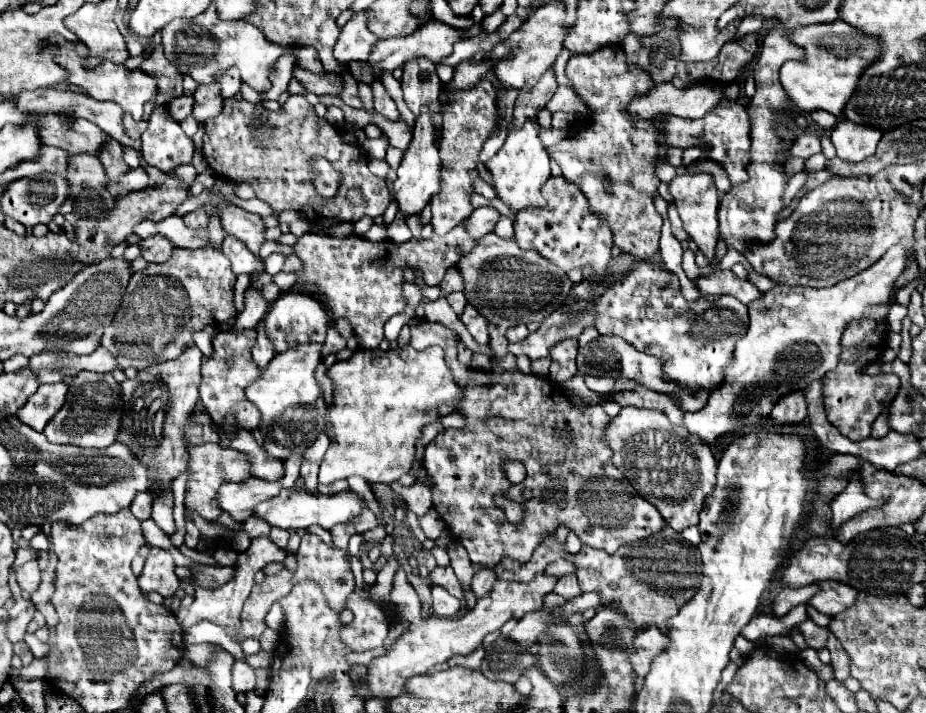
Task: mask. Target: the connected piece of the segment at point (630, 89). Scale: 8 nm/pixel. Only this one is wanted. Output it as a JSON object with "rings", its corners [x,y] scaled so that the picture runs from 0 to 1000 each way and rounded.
{"rings":[[[658,65],[649,67],[638,76],[619,76],[610,95],[612,109],[617,112],[619,126],[625,132],[625,137],[634,146],[636,157],[621,174],[621,185],[612,191],[602,205],[593,208],[593,219],[597,219],[606,238],[608,250],[617,258],[623,258],[627,269],[632,272],[636,292],[643,303],[647,303],[662,325],[662,342],[673,351],[675,356],[688,359],[692,365],[701,365],[712,351],[712,331],[716,306],[707,292],[707,275],[714,252],[710,250],[710,233],[714,230],[712,210],[714,210],[714,185],[710,185],[712,168],[686,168],[675,157],[675,146],[684,140],[684,135],[694,135],[697,129],[705,126],[705,109],[692,98],[688,90],[679,90],[675,84],[675,73],[671,65]]]}

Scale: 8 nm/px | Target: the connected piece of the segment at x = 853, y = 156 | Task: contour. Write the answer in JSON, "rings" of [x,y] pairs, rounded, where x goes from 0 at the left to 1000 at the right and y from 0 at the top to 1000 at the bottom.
{"rings":[[[908,165],[897,182],[897,196],[904,208],[904,219],[917,227],[930,227],[945,216],[945,208],[954,191],[945,177],[925,174]]]}

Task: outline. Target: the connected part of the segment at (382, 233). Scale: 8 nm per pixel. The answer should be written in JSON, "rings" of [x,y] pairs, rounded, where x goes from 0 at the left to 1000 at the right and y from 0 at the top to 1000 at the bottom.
{"rings":[[[404,314],[394,328],[388,331],[401,339],[409,339],[418,334],[417,323],[418,320],[413,314]]]}

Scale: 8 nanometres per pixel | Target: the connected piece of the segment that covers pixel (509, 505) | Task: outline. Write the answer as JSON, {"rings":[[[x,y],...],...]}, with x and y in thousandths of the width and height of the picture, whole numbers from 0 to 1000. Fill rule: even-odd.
{"rings":[[[539,696],[537,698],[537,710],[543,712],[543,718],[545,718],[545,724],[548,724],[548,729],[552,735],[560,735],[563,732],[565,718],[567,718],[567,704],[563,707],[563,704],[556,704],[556,701],[548,698],[548,696]]]}

